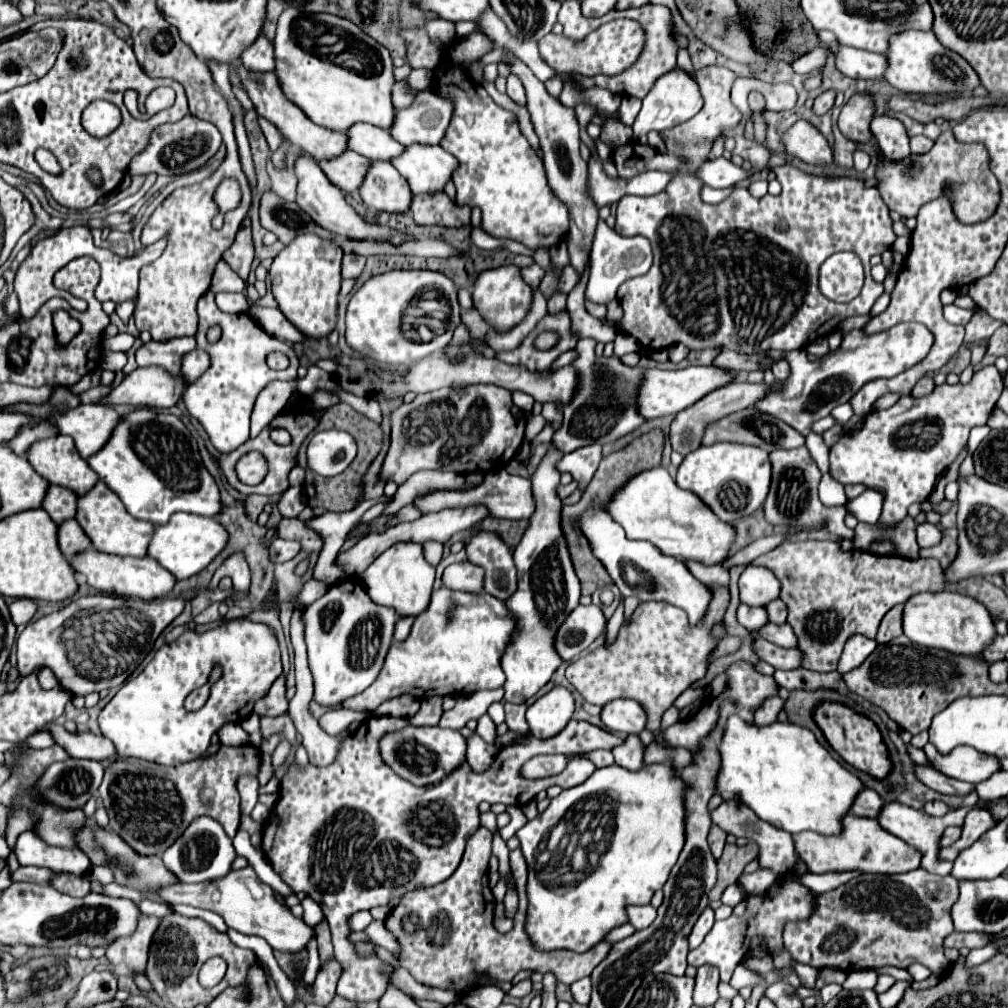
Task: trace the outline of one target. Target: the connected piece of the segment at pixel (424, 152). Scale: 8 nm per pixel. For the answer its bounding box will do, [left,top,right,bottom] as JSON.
[392,143,458,193]

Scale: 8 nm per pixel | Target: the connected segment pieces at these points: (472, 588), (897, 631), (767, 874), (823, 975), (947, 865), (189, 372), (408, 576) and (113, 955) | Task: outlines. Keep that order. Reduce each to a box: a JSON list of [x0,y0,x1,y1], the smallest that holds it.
[[444,561,484,593],[876,605,902,643],[738,869,776,895],[816,967,846,990],[876,803,970,875],[182,349,210,383],[360,543,434,617],[106,915,160,973]]

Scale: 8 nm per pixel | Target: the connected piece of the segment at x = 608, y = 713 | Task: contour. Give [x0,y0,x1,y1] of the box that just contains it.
[602,699,646,733]

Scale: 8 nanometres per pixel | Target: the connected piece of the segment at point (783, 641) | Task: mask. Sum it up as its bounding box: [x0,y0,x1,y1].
[756,623,796,649]

